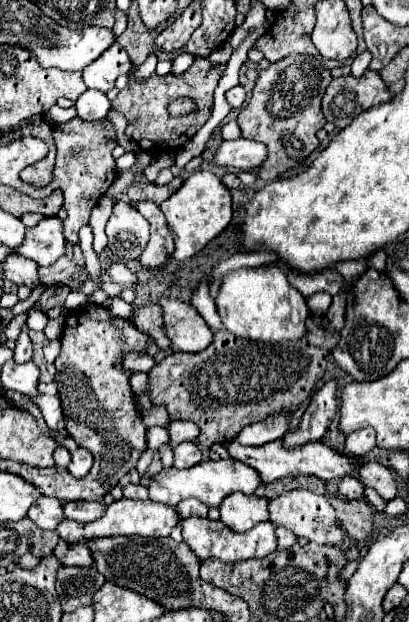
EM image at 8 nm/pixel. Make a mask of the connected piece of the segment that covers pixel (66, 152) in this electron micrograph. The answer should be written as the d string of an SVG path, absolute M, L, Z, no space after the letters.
M79 117L53 127L53 137L57 143L57 165L53 171L53 181L43 187L35 189L25 183L17 185L17 191L23 195L29 195L33 199L45 199L53 193L53 189L61 189L65 197L63 209L67 211L67 218L63 221L65 225L65 239L71 243L79 243L79 229L89 221L91 209L97 205L97 201L103 197L103 193L111 187L115 181L115 159L111 155L113 147L117 145L115 141L115 129L113 125L105 121L81 121Z

